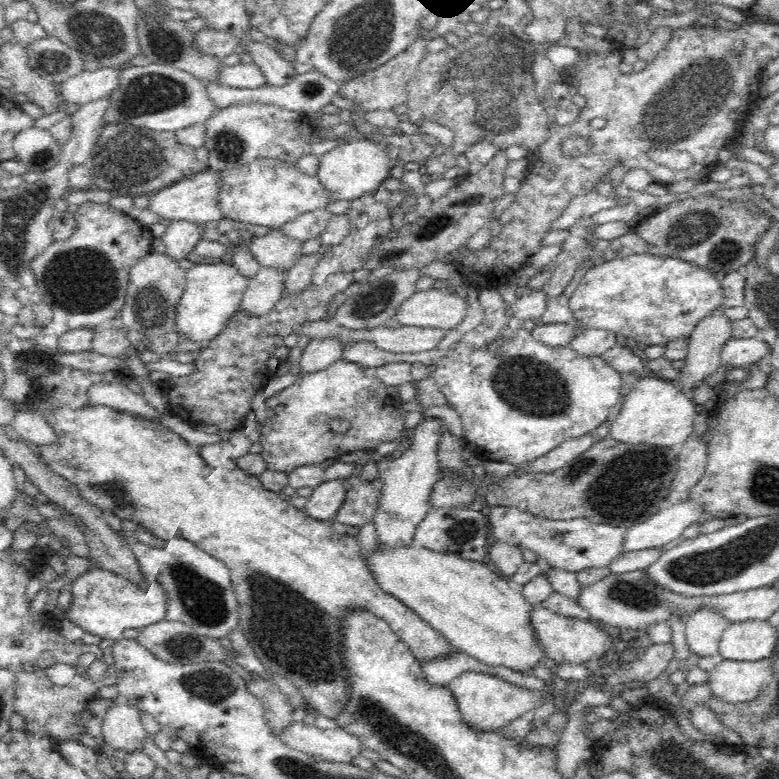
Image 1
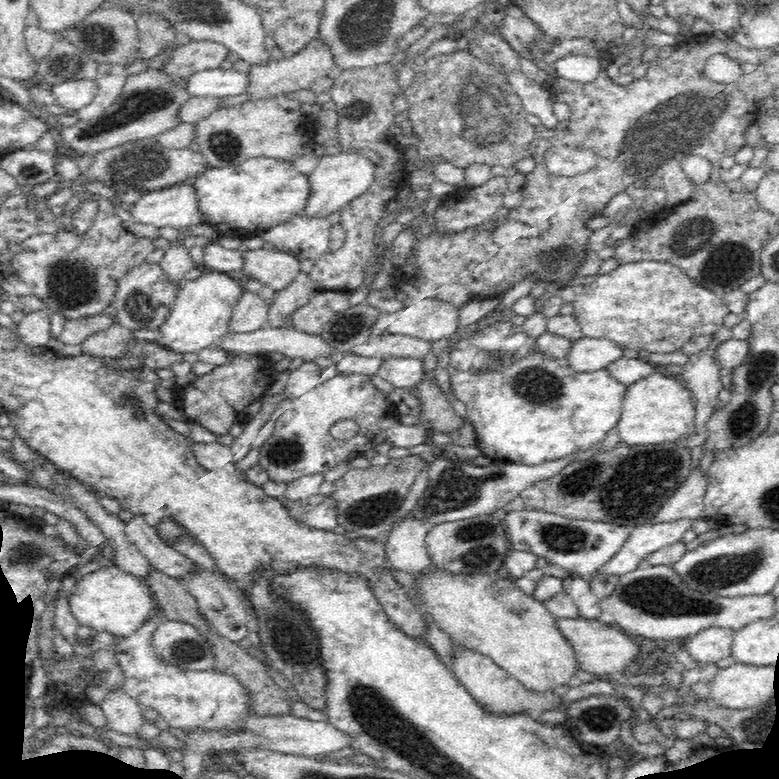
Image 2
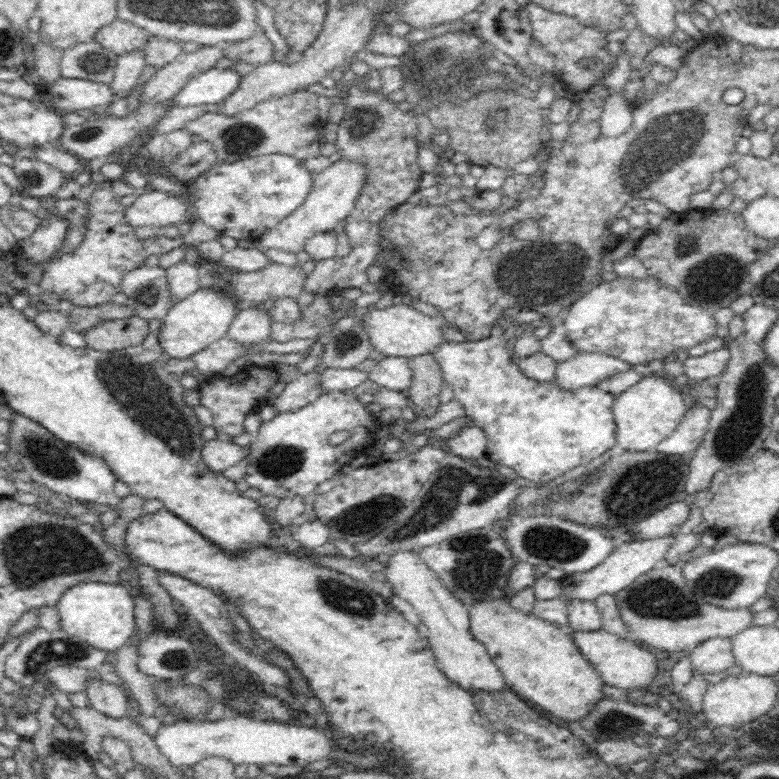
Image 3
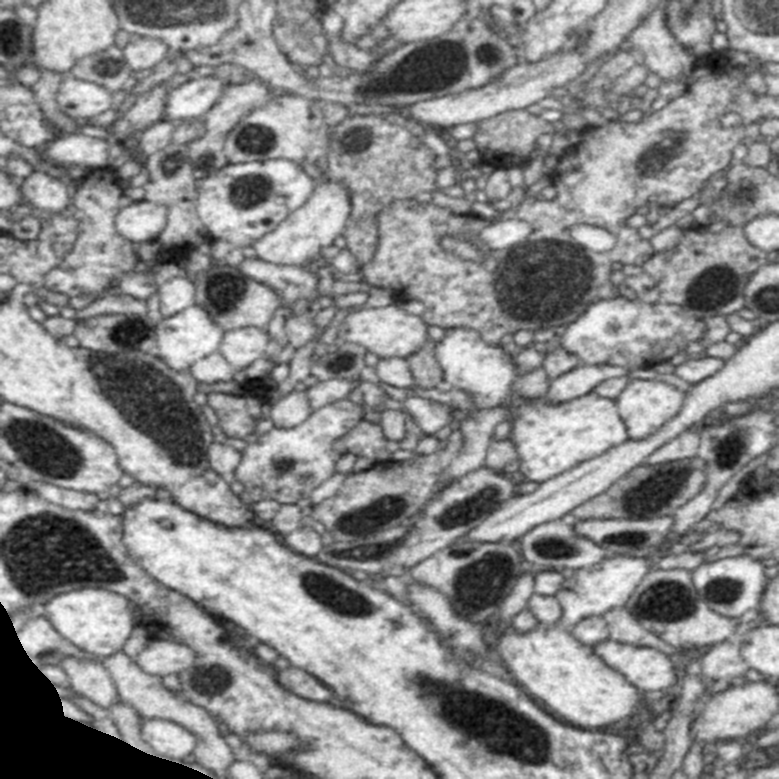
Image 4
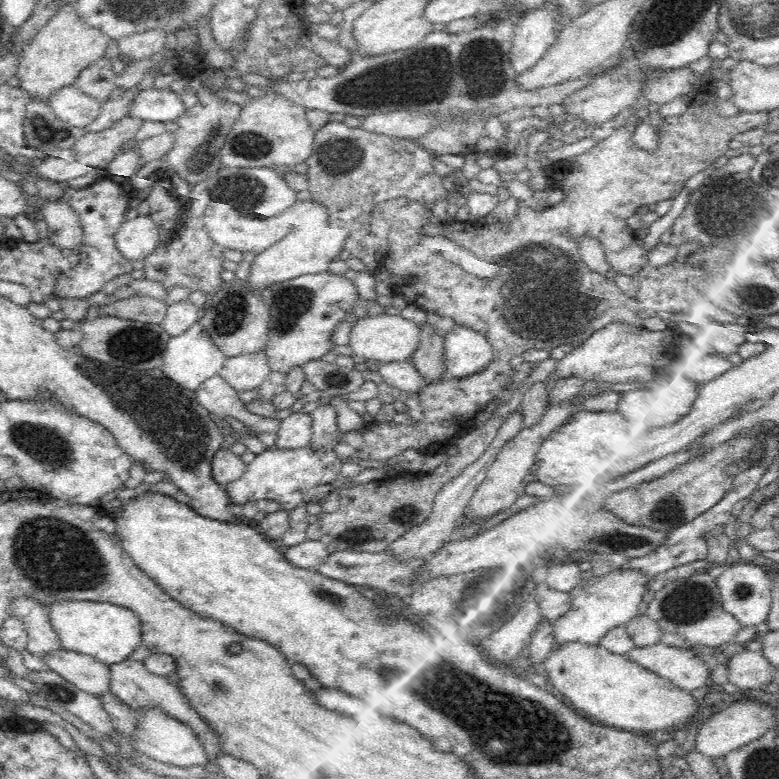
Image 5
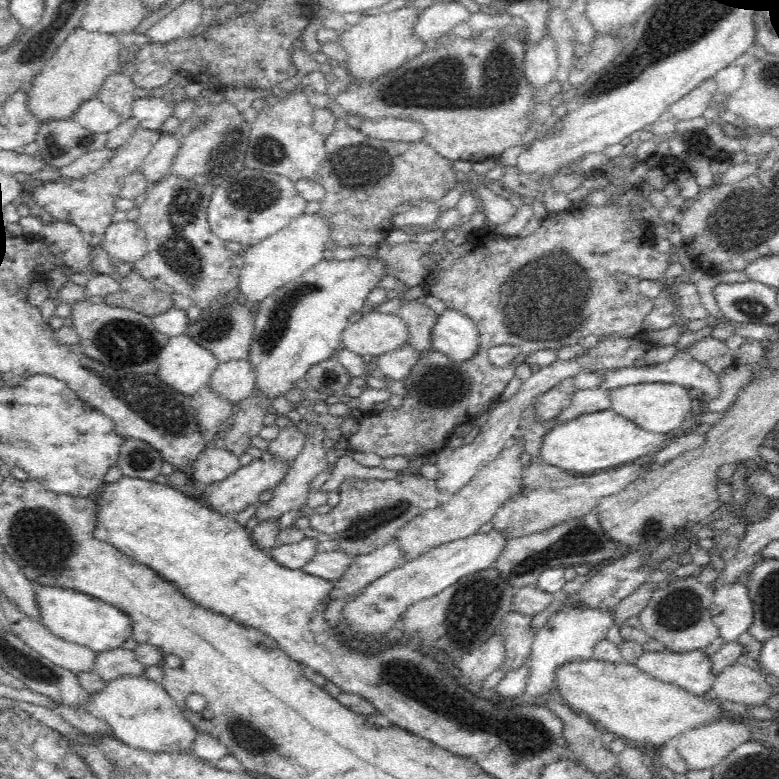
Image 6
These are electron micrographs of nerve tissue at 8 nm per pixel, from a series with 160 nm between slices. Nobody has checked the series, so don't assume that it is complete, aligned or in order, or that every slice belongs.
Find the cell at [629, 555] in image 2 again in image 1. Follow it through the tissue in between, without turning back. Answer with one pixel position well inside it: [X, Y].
[668, 524]

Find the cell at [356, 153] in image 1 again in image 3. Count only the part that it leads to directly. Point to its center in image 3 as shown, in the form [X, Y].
[334, 192]

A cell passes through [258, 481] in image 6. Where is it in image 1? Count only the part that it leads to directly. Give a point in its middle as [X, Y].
[298, 437]

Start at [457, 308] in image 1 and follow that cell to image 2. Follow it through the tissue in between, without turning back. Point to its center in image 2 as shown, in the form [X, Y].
[434, 320]

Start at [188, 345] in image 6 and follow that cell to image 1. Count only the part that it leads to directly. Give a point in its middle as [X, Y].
[214, 293]

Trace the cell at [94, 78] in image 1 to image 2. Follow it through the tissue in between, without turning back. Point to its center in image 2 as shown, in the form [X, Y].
[73, 96]

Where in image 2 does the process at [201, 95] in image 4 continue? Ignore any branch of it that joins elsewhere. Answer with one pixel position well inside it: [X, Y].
[217, 84]

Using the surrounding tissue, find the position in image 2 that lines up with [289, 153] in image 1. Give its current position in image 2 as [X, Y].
[285, 153]

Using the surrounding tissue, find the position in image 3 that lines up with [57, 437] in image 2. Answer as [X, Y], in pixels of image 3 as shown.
[65, 431]

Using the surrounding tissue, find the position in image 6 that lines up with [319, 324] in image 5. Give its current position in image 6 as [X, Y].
[313, 316]

